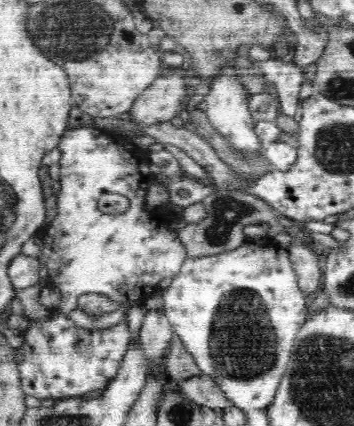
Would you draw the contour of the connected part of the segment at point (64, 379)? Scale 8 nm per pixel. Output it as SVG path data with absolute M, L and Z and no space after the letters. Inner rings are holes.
M59 310L42 322L30 322L23 332L23 339L25 341L16 354L23 390L25 395L40 400L64 400L103 389L117 376L132 341L127 318L111 329L83 330Z

